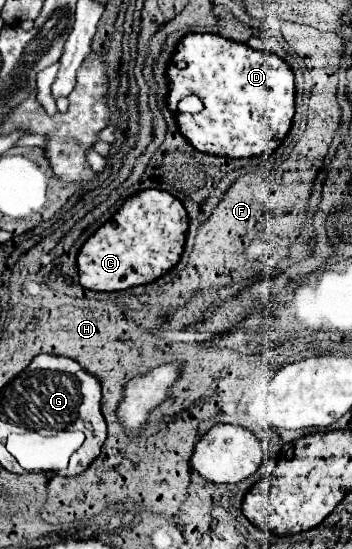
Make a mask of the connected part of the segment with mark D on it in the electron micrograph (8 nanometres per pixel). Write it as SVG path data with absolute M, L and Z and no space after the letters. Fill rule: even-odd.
M189 34L177 46L167 78L171 112L177 110L179 100L187 94L197 94L203 100L203 112L179 112L179 128L193 148L205 154L229 158L271 155L291 128L295 76L289 64L269 50L257 50L217 34Z

